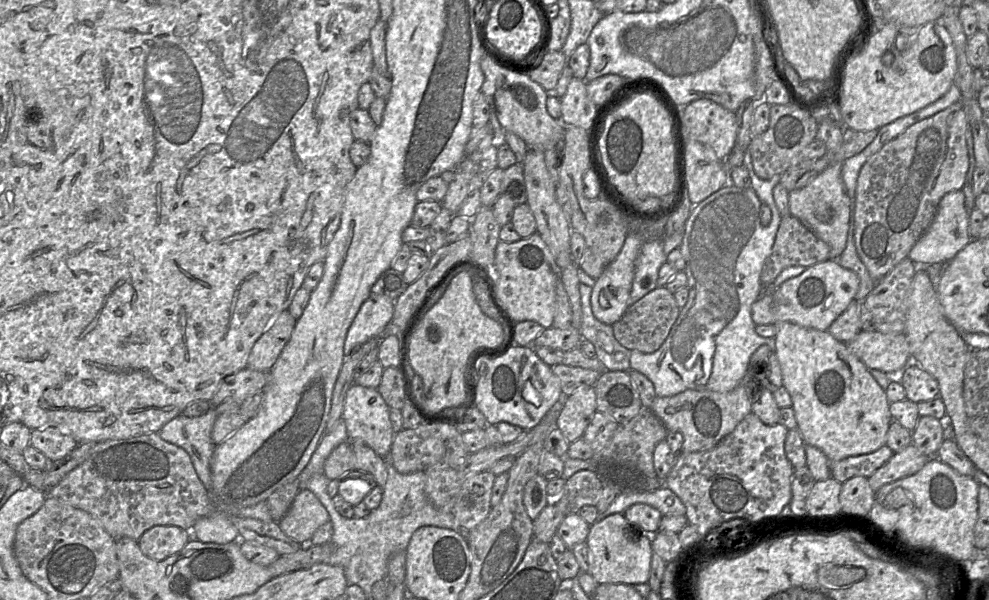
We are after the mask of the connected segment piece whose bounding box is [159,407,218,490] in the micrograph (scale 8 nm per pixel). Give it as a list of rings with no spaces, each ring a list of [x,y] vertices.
[[[213,407],[197,417],[180,414],[159,431],[163,440],[183,448],[189,454],[199,479],[209,490],[212,482],[210,462],[217,446],[212,441],[211,433],[217,416]]]

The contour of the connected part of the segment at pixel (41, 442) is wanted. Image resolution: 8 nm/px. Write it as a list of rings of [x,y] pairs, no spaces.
[[[47,427],[32,429],[30,444],[50,461],[57,461],[70,453],[77,446],[77,441],[54,427]]]

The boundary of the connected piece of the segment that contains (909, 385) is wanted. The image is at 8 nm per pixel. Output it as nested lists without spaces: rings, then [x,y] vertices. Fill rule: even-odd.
[[[913,361],[904,368],[900,383],[904,387],[906,399],[914,403],[939,397],[939,385],[936,379]]]

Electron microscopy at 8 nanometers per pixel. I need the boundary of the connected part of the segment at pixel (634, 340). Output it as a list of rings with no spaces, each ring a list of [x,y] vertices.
[[[665,286],[657,287],[637,302],[629,306],[621,319],[612,326],[616,340],[628,350],[642,353],[653,353],[658,350],[668,337],[678,318],[680,309],[671,293]]]

